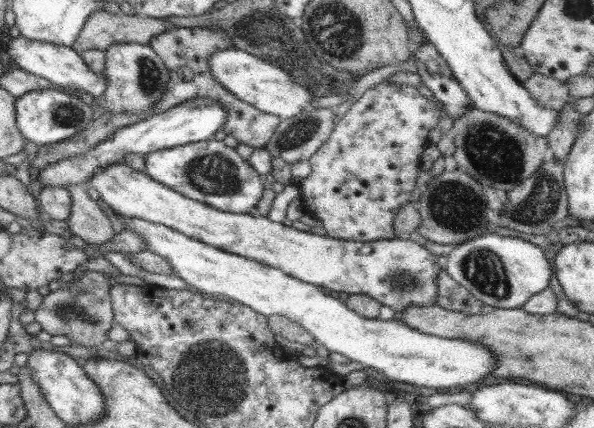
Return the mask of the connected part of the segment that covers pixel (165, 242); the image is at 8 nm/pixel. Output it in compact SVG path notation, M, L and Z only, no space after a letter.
M121 217L124 228L135 231L148 244L148 250L164 256L175 269L176 275L187 284L198 288L206 294L224 294L235 299L238 303L250 306L255 312L263 316L279 314L286 316L289 320L300 324L309 334L314 336L318 346L325 346L330 352L343 354L351 361L361 362L365 367L371 367L383 376L384 380L399 380L413 386L425 386L425 388L455 388L455 386L469 386L477 382L485 382L487 376L491 376L496 367L496 356L494 352L483 343L470 341L469 339L441 338L437 335L422 333L415 330L406 322L397 318L383 320L380 318L363 318L360 314L353 312L339 298L323 293L318 285L312 285L302 280L297 280L282 270L264 265L241 255L231 254L219 250L216 246L199 242L195 238L189 238L163 224L155 224L135 217Z

